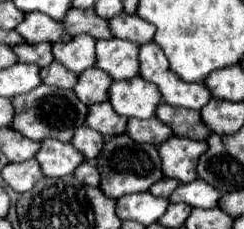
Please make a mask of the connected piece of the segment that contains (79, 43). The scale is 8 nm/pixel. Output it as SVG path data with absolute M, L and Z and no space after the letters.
M75 35L67 43L55 43L53 57L69 71L79 75L95 65L95 39L91 35Z

